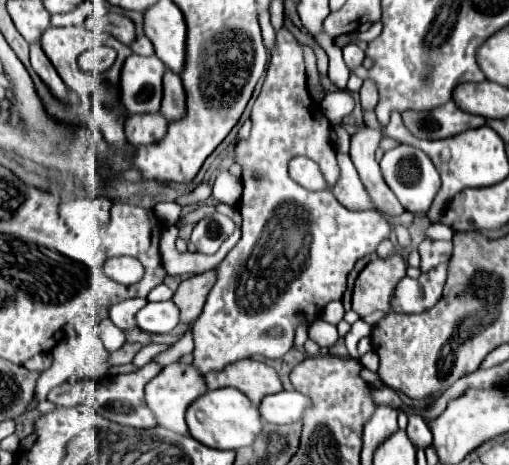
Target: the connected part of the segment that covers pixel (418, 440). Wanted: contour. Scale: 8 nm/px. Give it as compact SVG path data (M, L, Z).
M409 415L409 425L405 429L409 441L413 443L415 449L427 449L431 445L431 435L429 435L429 427L421 417Z

